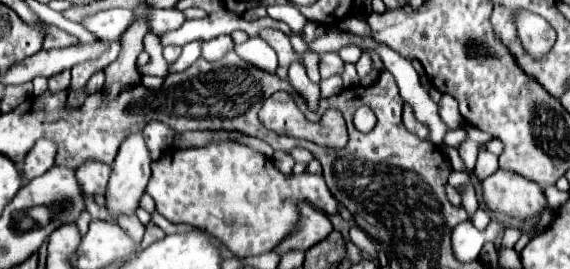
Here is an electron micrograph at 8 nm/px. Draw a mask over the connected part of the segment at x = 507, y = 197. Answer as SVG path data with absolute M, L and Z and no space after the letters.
M496 170L482 180L484 202L492 212L508 214L514 218L530 218L542 212L546 196L540 184L526 180L510 170Z

